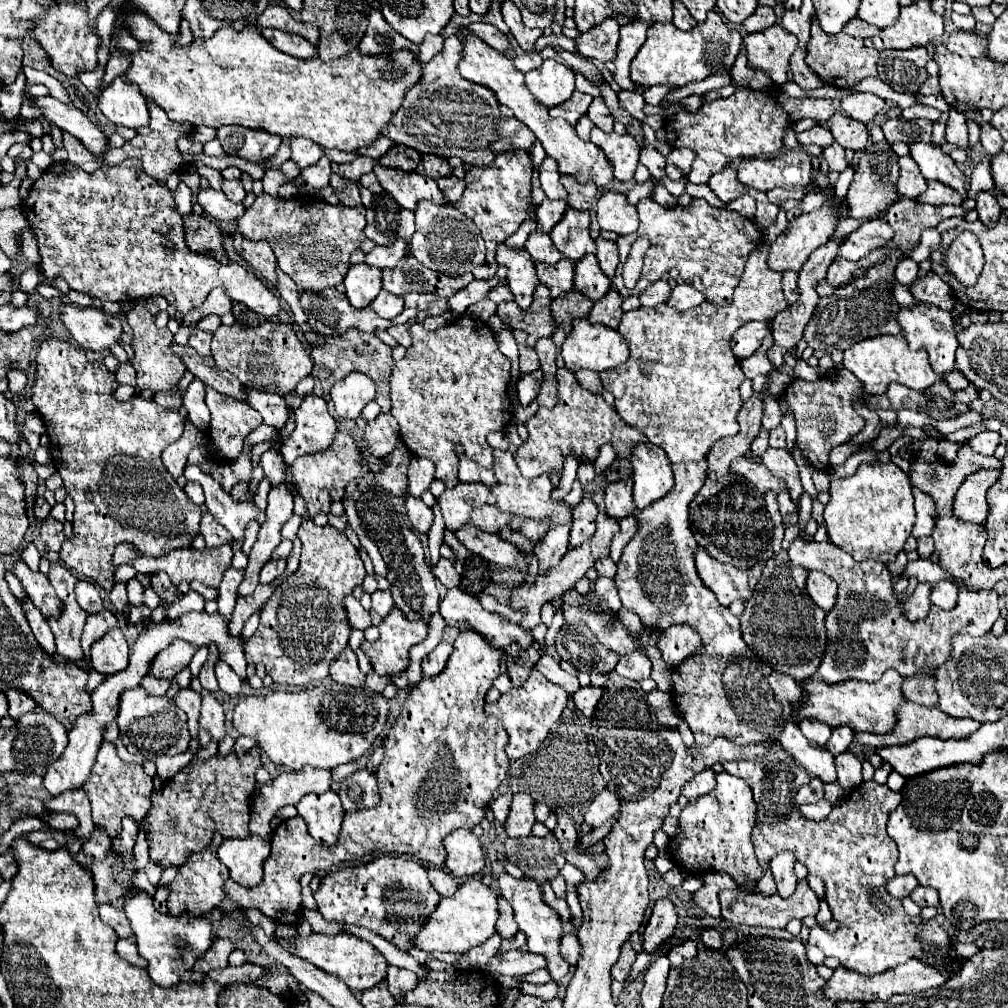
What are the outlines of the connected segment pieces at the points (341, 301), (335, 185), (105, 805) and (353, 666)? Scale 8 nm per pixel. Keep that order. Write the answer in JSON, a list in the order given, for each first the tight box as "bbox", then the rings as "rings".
[{"bbox":[300,288,394,336],"rings":[[[326,288],[324,292],[302,292],[300,294],[300,302],[302,302],[302,308],[310,314],[308,324],[314,328],[314,332],[318,332],[322,336],[344,334],[350,328],[356,328],[356,330],[368,332],[368,334],[376,334],[376,332],[386,332],[388,328],[394,326],[390,320],[380,318],[370,306],[366,306],[362,310],[352,308],[348,298],[344,294],[340,294],[336,288]]]},{"bbox":[330,174,360,206],"rings":[[[332,174],[330,176],[330,186],[334,190],[334,194],[338,196],[338,200],[344,204],[344,206],[360,206],[360,188],[356,182],[352,180],[346,180],[338,174]]]},{"bbox":[84,742,152,838],"rings":[[[102,742],[98,748],[98,758],[92,766],[90,778],[84,782],[84,792],[92,804],[92,820],[100,824],[110,838],[114,838],[120,832],[120,820],[124,816],[134,818],[138,824],[152,808],[152,778],[142,770],[140,764],[128,764],[118,758],[116,746],[112,742]]]},{"bbox":[330,648,364,688],"rings":[[[346,648],[332,664],[330,664],[330,678],[338,684],[352,686],[352,688],[362,688],[364,686],[364,674],[358,668],[356,654]]]}]

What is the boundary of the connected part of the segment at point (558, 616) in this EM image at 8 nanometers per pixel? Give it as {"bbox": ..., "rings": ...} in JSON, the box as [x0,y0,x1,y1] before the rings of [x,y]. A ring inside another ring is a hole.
{"bbox":[545,609,564,647],"rings":[[[558,609],[556,614],[554,615],[554,618],[552,619],[550,626],[548,627],[545,636],[546,647],[554,644],[556,635],[560,631],[562,626],[564,626],[564,624],[564,616],[562,614],[562,611]]]}

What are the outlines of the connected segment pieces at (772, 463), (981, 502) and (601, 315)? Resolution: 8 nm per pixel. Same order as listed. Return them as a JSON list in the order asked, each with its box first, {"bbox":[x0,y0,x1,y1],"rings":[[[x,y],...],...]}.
[{"bbox":[762,448,802,504],"rings":[[[768,448],[766,454],[762,456],[764,466],[778,478],[782,478],[786,482],[786,488],[794,500],[794,504],[798,504],[802,490],[800,484],[800,476],[798,476],[798,466],[794,462],[794,458],[786,452],[786,450],[776,450],[776,448]]]},{"bbox":[954,468,1000,524],"rings":[[[990,468],[990,470],[974,472],[964,480],[954,500],[954,512],[960,520],[974,522],[974,524],[982,524],[986,520],[988,516],[986,492],[998,480],[998,476],[1000,470]]]},{"bbox":[588,290,622,328],"rings":[[[610,290],[602,300],[594,302],[594,308],[588,316],[592,324],[604,324],[608,328],[618,328],[622,316],[622,296],[616,290]]]}]

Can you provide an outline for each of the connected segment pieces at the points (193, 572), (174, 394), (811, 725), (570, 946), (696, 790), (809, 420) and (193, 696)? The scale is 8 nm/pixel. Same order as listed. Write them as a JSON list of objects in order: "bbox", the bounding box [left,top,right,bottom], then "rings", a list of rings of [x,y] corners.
[{"bbox":[134,544,232,588],"rings":[[[224,544],[218,548],[204,548],[192,552],[184,552],[184,548],[180,548],[160,558],[140,556],[138,560],[134,560],[134,568],[158,568],[158,572],[166,572],[174,584],[182,580],[198,580],[206,586],[218,588],[224,572],[230,568],[230,562],[232,546]]]},{"bbox":[153,370,194,409],"rings":[[[186,370],[184,372],[184,376],[180,378],[180,382],[178,384],[178,387],[171,391],[171,392],[157,392],[155,393],[153,399],[154,401],[162,406],[163,408],[175,408],[179,409],[182,405],[182,400],[184,393],[186,392],[186,388],[190,386],[190,382],[194,380],[194,376]]]},{"bbox":[800,718,832,746],"rings":[[[804,718],[804,720],[800,722],[800,730],[802,730],[802,734],[804,734],[808,740],[812,740],[812,742],[816,742],[816,744],[820,744],[820,746],[824,746],[824,744],[828,742],[830,732],[832,732],[832,728],[828,728],[824,722],[808,720],[808,718]]]},{"bbox":[560,934,580,966],"rings":[[[564,934],[560,938],[560,954],[564,954],[564,960],[570,966],[576,966],[578,958],[580,958],[580,942],[578,942],[576,934]]]},{"bbox":[682,768,714,800],"rings":[[[708,768],[700,774],[696,774],[684,788],[682,788],[682,794],[692,800],[692,798],[698,798],[702,794],[708,794],[710,790],[714,788],[714,772]]]},{"bbox":[778,368,862,470],"rings":[[[838,368],[834,378],[824,376],[816,382],[792,380],[792,384],[778,398],[782,414],[794,414],[798,428],[798,448],[816,470],[818,464],[828,466],[828,456],[832,448],[848,442],[852,434],[858,434],[862,430],[862,418],[852,408],[852,402],[858,400],[858,392],[862,392],[860,380],[856,380],[856,376],[852,376],[852,372],[848,372],[846,368]]]},{"bbox":[176,688,200,736],"rings":[[[182,688],[176,694],[176,706],[182,708],[188,714],[188,728],[192,736],[198,734],[198,718],[200,718],[200,694],[194,692],[192,688]]]}]

